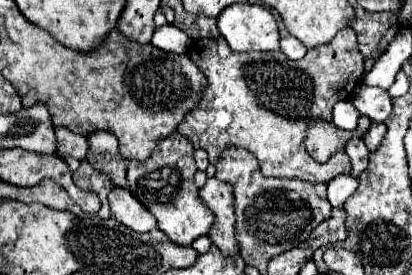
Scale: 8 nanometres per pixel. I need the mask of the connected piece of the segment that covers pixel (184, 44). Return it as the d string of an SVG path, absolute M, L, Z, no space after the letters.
M165 24L163 28L155 30L151 44L157 46L159 50L165 50L165 52L185 54L185 52L189 52L191 38L183 30L173 28L173 24Z

